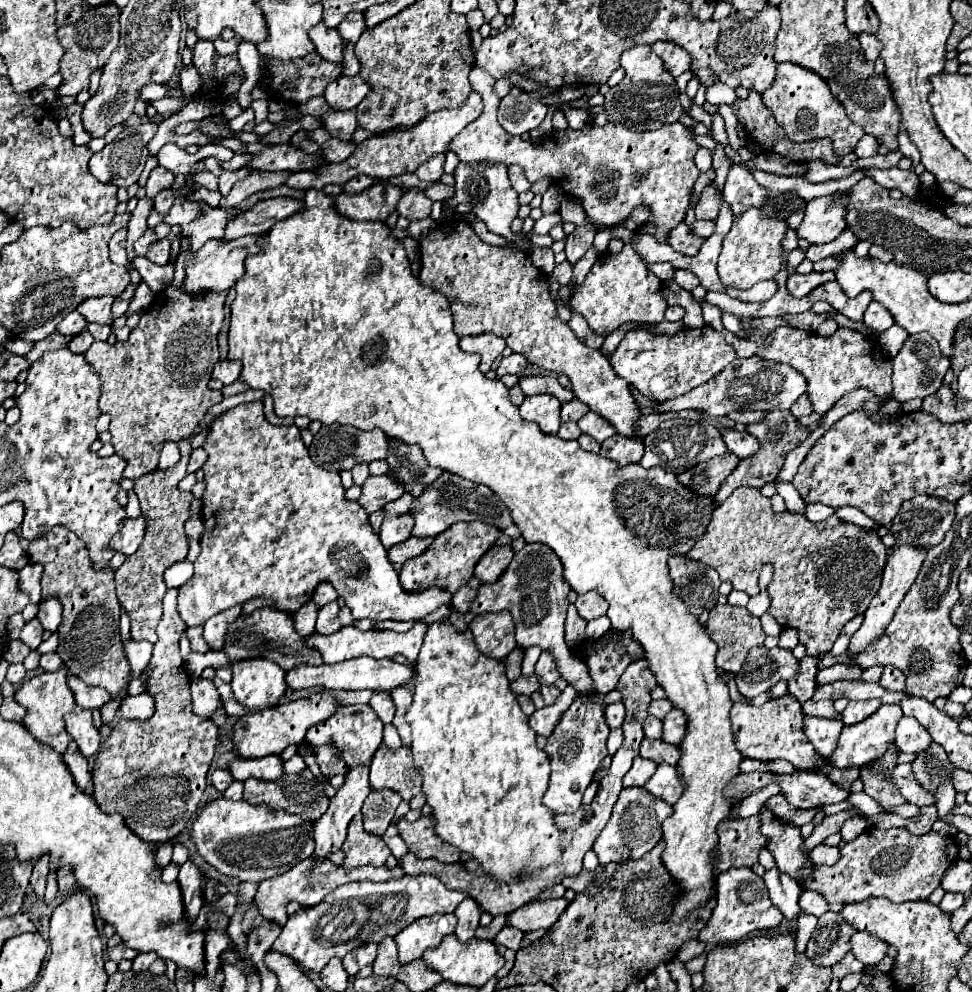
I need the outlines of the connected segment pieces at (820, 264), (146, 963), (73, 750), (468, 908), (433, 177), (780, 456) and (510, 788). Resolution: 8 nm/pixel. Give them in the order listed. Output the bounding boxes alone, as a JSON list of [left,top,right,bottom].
[[813,256,840,272],[134,953,158,971],[62,741,92,791],[454,899,480,941],[416,155,446,183],[716,409,808,505],[406,619,562,883]]

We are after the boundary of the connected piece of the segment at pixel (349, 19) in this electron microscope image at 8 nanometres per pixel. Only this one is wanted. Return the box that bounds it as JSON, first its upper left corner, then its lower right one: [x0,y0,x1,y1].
[338,13,364,43]

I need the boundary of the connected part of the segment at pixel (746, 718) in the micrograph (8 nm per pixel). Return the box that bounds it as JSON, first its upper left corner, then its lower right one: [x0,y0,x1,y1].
[730,695,820,771]

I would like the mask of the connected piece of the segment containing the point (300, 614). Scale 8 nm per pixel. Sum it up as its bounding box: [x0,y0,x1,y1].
[292,599,318,637]

